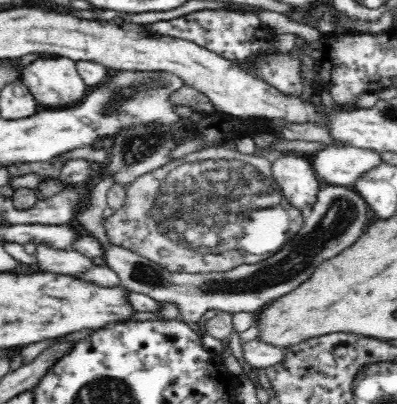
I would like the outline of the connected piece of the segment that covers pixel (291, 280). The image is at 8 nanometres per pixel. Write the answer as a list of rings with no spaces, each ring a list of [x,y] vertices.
[[[102,176],[88,187],[88,196],[82,200],[74,224],[100,243],[100,247],[104,249],[104,264],[120,277],[122,287],[128,291],[148,295],[158,302],[173,302],[180,309],[179,321],[201,338],[205,332],[201,330],[199,323],[205,313],[219,310],[231,314],[257,314],[272,301],[278,300],[278,297],[304,284],[319,264],[351,247],[373,220],[369,204],[356,191],[349,187],[329,185],[318,191],[316,202],[307,212],[302,228],[292,234],[286,242],[276,246],[276,254],[273,256],[256,264],[241,264],[226,272],[177,273],[162,268],[137,252],[112,244],[107,239],[102,214],[106,210],[107,194],[112,185],[110,177]]]

